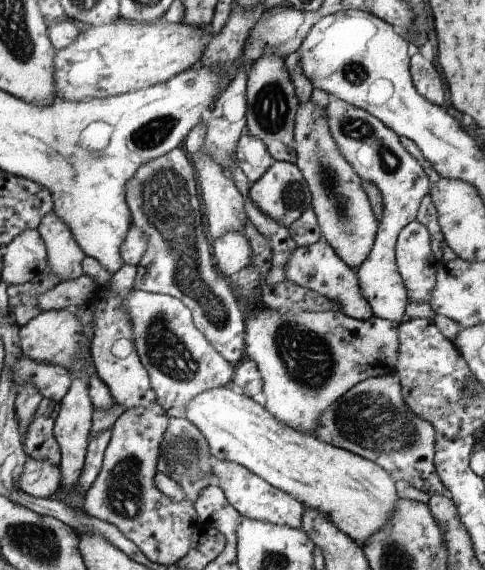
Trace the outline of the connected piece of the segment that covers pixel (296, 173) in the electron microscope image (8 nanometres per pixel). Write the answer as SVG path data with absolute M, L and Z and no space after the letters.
M275 160L269 171L256 183L251 184L249 196L264 215L270 216L288 229L304 211L311 207L312 202L312 193L301 168L297 164L282 160Z

